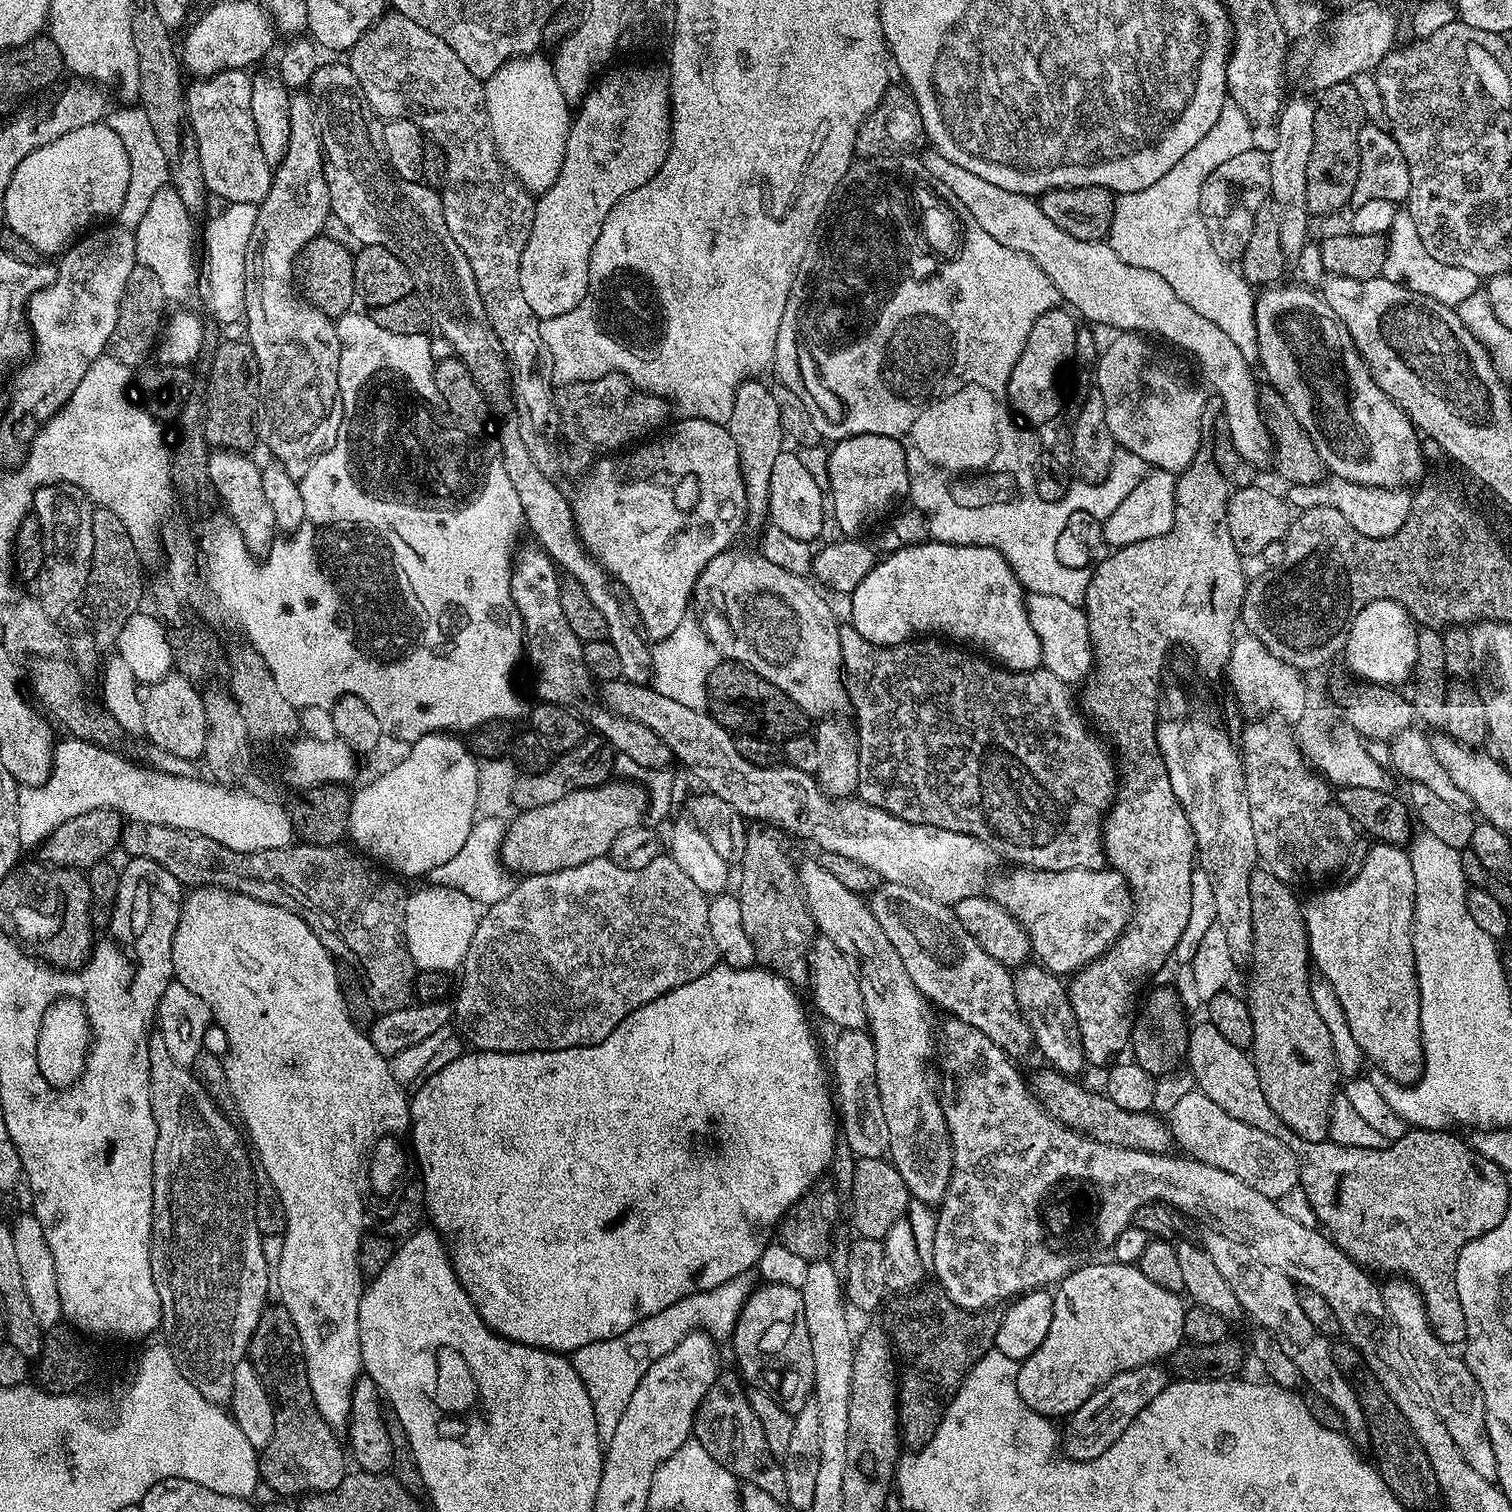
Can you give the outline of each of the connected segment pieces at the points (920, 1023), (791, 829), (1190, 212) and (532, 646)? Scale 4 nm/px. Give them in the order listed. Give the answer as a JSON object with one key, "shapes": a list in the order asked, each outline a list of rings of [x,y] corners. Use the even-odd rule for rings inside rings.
{"shapes":[[[[816,858],[799,865],[798,879],[800,895],[804,898],[815,931],[830,938],[830,942],[834,942],[834,946],[838,946],[838,950],[842,950],[842,954],[851,958],[856,965],[856,975],[860,978],[862,990],[862,1006],[868,1019],[866,1031],[876,1047],[878,1098],[882,1102],[882,1118],[886,1118],[887,1155],[890,1162],[902,1174],[902,1182],[906,1182],[909,1197],[915,1203],[917,1200],[920,1204],[939,1205],[952,1177],[952,1136],[948,1133],[942,1096],[936,1093],[936,1076],[928,1069],[932,1064],[932,1055],[938,1052],[938,1020],[936,1024],[929,1001],[925,1000],[918,986],[914,986],[910,974],[906,974],[906,966],[902,966],[898,950],[890,946],[890,938],[886,938],[882,926],[878,926],[878,918],[874,918],[868,909],[865,897],[861,893],[846,890],[846,886],[842,886],[834,874],[822,870]]],[[[623,678],[607,681],[603,685],[603,707],[609,708],[619,716],[630,718],[634,722],[642,722],[666,742],[669,753],[676,756],[705,784],[711,795],[722,798],[722,802],[730,802],[734,810],[749,821],[761,820],[761,825],[771,826],[789,837],[797,836],[800,840],[809,840],[817,844],[820,852],[843,854],[846,858],[854,858],[854,862],[862,862],[862,866],[870,866],[881,881],[889,884],[910,886],[910,890],[926,894],[934,898],[934,902],[955,906],[962,898],[979,896],[985,891],[990,879],[988,863],[994,860],[993,853],[982,842],[968,837],[966,834],[939,829],[937,826],[920,825],[904,821],[878,806],[868,805],[859,798],[833,798],[825,794],[816,783],[813,773],[803,772],[801,768],[793,768],[780,762],[777,768],[768,764],[755,764],[742,754],[738,754],[733,733],[704,710],[690,710],[690,706],[681,706],[674,698],[666,698],[666,694],[658,694],[648,684],[631,684]]],[[[1225,102],[1218,122],[1214,122],[1210,134],[1190,154],[1186,154],[1158,182],[1144,190],[1121,193],[1116,199],[1115,210],[1109,228],[1108,243],[1127,265],[1156,272],[1170,284],[1170,290],[1190,306],[1230,334],[1230,342],[1238,346],[1244,359],[1256,360],[1256,323],[1254,313],[1254,288],[1229,261],[1218,258],[1214,246],[1210,246],[1210,234],[1206,234],[1204,219],[1200,217],[1200,191],[1206,178],[1226,158],[1249,152],[1254,147],[1248,141],[1254,135],[1252,123],[1238,110],[1238,106]]],[[[521,547],[515,553],[512,565],[512,577],[510,578],[510,590],[516,612],[520,615],[520,625],[524,627],[523,663],[528,663],[528,672],[532,675],[532,688],[536,691],[536,700],[545,704],[571,705],[571,700],[584,696],[588,692],[590,677],[588,668],[582,658],[584,645],[570,630],[570,622],[566,622],[566,614],[562,614],[562,602],[560,601],[560,582],[558,569],[552,559],[539,547]]]]}

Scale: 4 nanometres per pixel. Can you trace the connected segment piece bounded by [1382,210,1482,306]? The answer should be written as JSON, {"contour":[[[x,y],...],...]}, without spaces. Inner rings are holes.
{"contour":[[[1400,210],[1393,215],[1392,228],[1386,234],[1386,239],[1388,253],[1383,279],[1403,284],[1414,292],[1421,292],[1449,306],[1459,306],[1470,298],[1470,294],[1481,291],[1482,277],[1470,270],[1462,270],[1462,266],[1446,266],[1446,262],[1438,262],[1438,258],[1434,258],[1434,254],[1422,246],[1422,238],[1418,238],[1418,230],[1408,211]]]}

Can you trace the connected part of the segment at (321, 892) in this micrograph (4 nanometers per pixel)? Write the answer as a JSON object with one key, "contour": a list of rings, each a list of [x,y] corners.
{"contour":[[[137,820],[121,827],[119,847],[124,848],[125,857],[141,856],[150,862],[158,862],[158,866],[170,870],[170,874],[174,874],[174,878],[178,878],[181,885],[225,888],[267,904],[282,906],[282,910],[290,910],[290,914],[298,914],[298,918],[305,920],[315,930],[322,946],[326,946],[333,957],[341,961],[344,959],[350,967],[356,968],[357,974],[360,975],[359,983],[363,985],[377,1013],[402,1010],[413,1003],[412,981],[416,979],[418,969],[412,963],[412,955],[404,937],[406,892],[400,889],[399,879],[385,874],[375,863],[369,862],[351,847],[344,848],[343,843],[318,846],[293,842],[287,848],[235,852],[214,842],[214,838],[206,838],[197,832]]]}

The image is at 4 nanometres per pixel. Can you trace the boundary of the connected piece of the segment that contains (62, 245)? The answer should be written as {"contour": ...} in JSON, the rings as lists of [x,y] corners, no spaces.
{"contour":[[[107,122],[82,126],[34,149],[18,162],[18,170],[6,186],[3,223],[45,257],[56,258],[85,230],[119,213],[122,202],[126,202],[126,186],[130,186],[130,158],[126,158],[122,138]]]}

